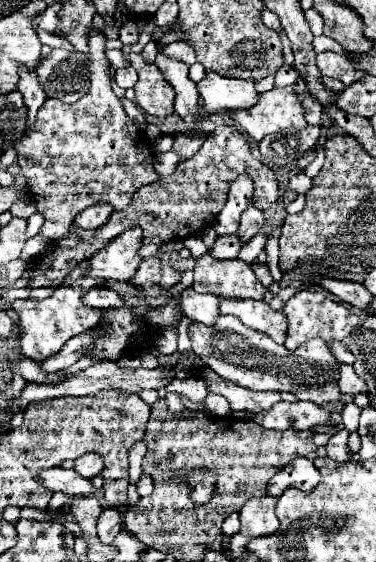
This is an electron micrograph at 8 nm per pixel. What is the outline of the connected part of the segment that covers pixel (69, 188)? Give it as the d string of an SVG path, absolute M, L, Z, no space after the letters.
M91 28L87 40L89 92L75 104L45 100L33 128L17 142L17 164L27 178L37 210L45 216L41 234L49 240L65 236L73 218L87 206L109 202L115 210L123 210L141 186L159 178L153 170L155 154L149 140L127 118L111 88L109 60L105 56L107 34Z

